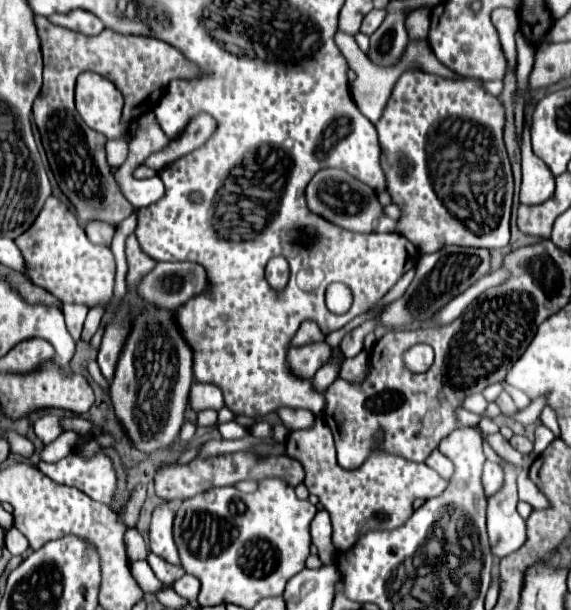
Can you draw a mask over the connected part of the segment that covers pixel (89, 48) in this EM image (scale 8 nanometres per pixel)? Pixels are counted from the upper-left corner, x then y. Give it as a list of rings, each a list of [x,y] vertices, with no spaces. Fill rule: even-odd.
[[[36,17],[36,27],[42,43],[44,55],[44,85],[34,101],[34,121],[42,135],[42,145],[50,163],[50,169],[56,177],[58,187],[70,199],[76,209],[80,225],[90,221],[104,221],[112,227],[118,227],[126,217],[132,215],[134,207],[124,199],[120,185],[114,177],[114,167],[106,161],[106,137],[98,131],[92,131],[74,107],[74,83],[82,71],[94,71],[108,79],[114,79],[126,99],[122,121],[132,121],[148,111],[152,111],[158,99],[166,93],[166,87],[172,79],[198,79],[204,73],[196,63],[184,59],[184,55],[156,37],[144,35],[124,35],[112,29],[104,29],[100,35],[90,37],[76,33],[66,27],[52,25],[46,17]],[[114,185],[114,209],[106,193]]]

